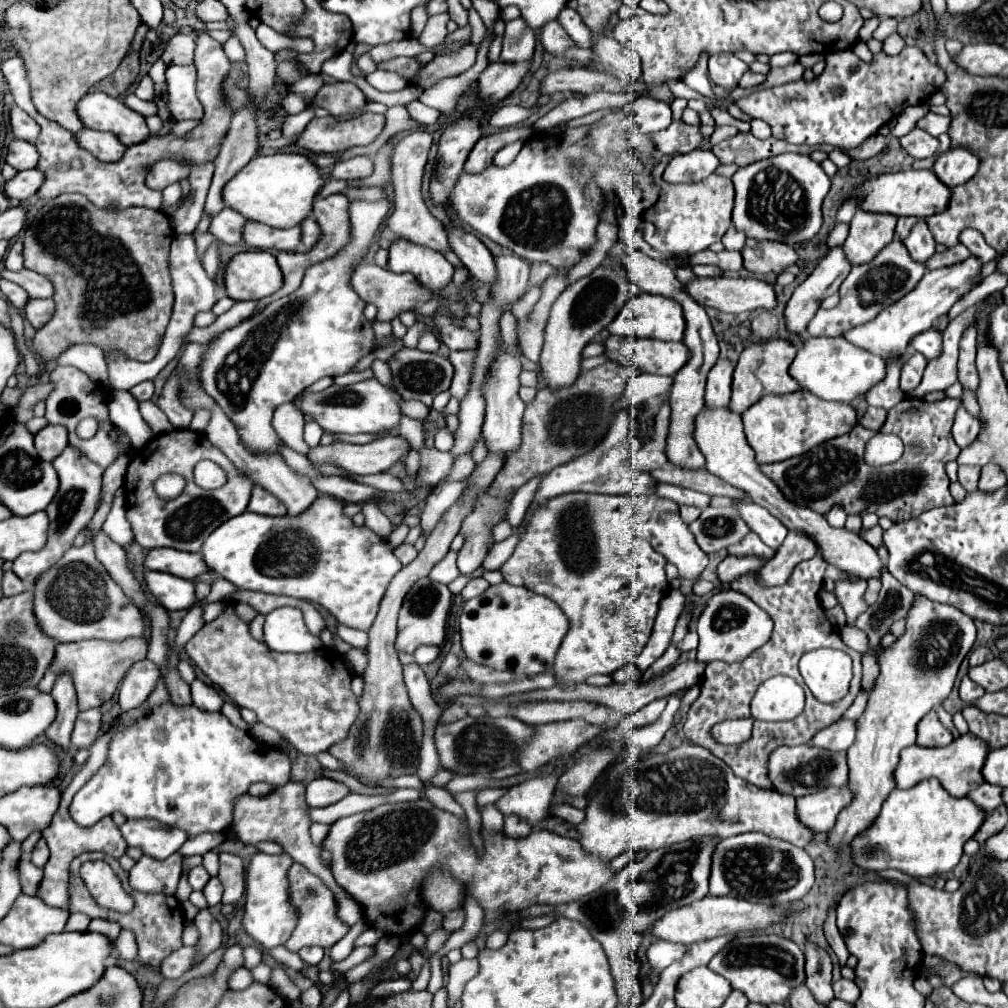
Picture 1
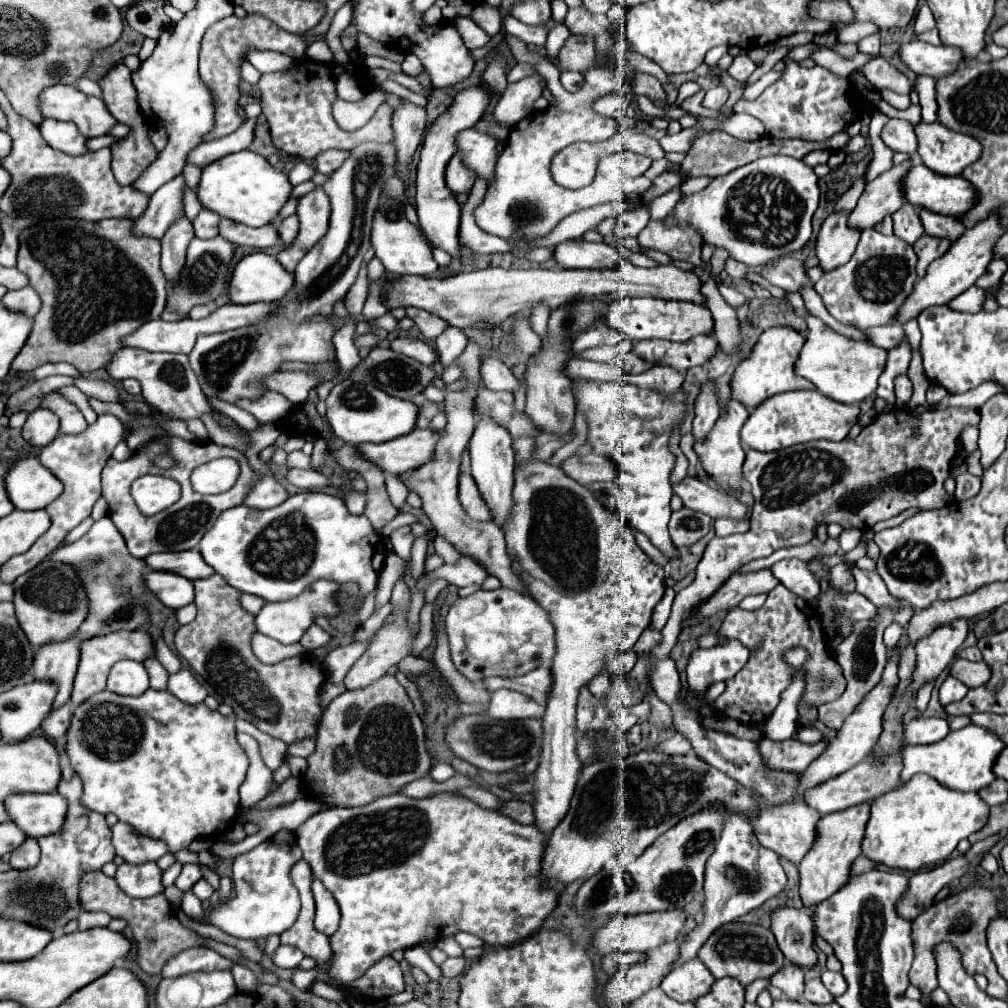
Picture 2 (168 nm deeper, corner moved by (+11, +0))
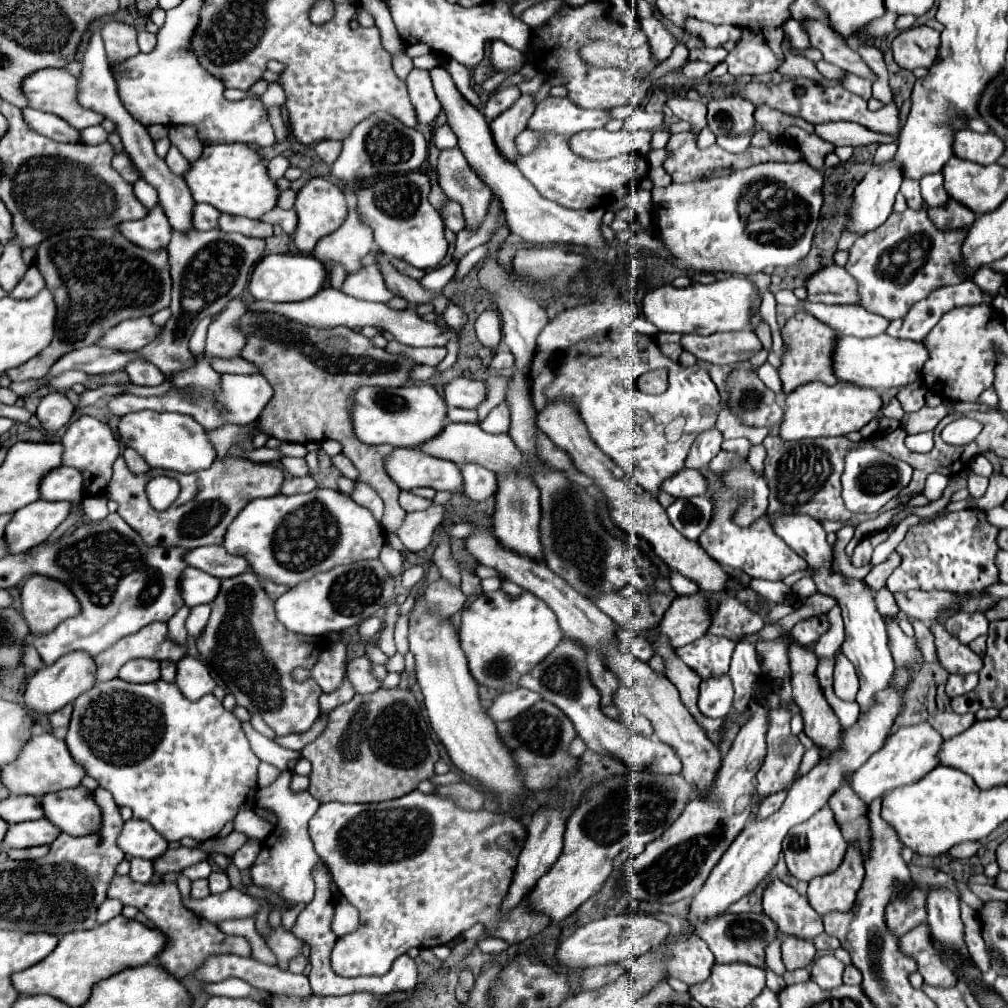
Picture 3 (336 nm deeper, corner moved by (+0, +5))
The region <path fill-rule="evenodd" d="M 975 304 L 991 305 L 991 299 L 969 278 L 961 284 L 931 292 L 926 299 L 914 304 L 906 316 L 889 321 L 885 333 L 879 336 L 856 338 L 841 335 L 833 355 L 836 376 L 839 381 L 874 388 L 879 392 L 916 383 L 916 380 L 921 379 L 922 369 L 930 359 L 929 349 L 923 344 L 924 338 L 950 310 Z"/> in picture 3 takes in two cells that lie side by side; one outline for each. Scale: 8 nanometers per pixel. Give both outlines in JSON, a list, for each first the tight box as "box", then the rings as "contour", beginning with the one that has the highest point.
[{"box":[885,278,991,341],"contour":[[[971,278],[962,281],[961,284],[938,288],[938,291],[931,292],[930,296],[927,296],[926,299],[920,300],[920,302],[914,304],[913,308],[910,308],[910,311],[906,316],[889,321],[885,334],[896,338],[923,341],[930,330],[932,330],[932,328],[934,328],[934,326],[940,322],[941,318],[950,310],[957,307],[975,304],[991,305],[991,299],[990,296],[983,293],[976,284],[972,283]]]},{"box":[833,333,929,392],"contour":[[[885,333],[871,338],[841,335],[835,346],[833,367],[839,381],[851,382],[882,392],[916,383],[916,380],[921,379],[922,369],[929,359],[929,349],[923,341],[896,338]]]}]

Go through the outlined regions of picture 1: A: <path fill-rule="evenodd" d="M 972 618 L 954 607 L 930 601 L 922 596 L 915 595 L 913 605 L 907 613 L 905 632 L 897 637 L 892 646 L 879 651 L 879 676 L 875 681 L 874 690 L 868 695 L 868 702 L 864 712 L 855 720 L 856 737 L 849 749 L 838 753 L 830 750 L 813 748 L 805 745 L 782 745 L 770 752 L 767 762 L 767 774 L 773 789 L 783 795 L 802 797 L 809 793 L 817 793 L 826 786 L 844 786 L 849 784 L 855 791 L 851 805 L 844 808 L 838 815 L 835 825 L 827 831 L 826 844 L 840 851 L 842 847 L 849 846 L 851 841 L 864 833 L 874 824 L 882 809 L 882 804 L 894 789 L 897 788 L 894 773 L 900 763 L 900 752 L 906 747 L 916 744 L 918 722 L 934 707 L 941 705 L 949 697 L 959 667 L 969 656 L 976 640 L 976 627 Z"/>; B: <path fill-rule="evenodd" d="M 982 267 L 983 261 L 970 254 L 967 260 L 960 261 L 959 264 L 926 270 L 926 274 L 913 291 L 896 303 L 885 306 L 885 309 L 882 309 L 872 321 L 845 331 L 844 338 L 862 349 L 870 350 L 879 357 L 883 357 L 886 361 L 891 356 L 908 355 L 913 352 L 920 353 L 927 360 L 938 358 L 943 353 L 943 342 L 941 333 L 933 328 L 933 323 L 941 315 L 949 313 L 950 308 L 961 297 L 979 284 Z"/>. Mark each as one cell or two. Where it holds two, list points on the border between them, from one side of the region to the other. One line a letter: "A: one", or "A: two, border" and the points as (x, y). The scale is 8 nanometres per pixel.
A: two, border (846, 752), (845, 762), (848, 767), (847, 783)
B: two, border (932, 328), (928, 328), (915, 335), (909, 341), (908, 352)

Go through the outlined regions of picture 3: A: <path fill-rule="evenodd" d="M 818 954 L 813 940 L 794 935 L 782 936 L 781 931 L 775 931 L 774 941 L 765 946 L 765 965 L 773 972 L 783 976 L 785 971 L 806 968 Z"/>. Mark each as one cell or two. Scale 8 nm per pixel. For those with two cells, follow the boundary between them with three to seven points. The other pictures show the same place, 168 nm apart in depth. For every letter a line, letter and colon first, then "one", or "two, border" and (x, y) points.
A: two, border (783, 936), (780, 944), (780, 956), (786, 970)

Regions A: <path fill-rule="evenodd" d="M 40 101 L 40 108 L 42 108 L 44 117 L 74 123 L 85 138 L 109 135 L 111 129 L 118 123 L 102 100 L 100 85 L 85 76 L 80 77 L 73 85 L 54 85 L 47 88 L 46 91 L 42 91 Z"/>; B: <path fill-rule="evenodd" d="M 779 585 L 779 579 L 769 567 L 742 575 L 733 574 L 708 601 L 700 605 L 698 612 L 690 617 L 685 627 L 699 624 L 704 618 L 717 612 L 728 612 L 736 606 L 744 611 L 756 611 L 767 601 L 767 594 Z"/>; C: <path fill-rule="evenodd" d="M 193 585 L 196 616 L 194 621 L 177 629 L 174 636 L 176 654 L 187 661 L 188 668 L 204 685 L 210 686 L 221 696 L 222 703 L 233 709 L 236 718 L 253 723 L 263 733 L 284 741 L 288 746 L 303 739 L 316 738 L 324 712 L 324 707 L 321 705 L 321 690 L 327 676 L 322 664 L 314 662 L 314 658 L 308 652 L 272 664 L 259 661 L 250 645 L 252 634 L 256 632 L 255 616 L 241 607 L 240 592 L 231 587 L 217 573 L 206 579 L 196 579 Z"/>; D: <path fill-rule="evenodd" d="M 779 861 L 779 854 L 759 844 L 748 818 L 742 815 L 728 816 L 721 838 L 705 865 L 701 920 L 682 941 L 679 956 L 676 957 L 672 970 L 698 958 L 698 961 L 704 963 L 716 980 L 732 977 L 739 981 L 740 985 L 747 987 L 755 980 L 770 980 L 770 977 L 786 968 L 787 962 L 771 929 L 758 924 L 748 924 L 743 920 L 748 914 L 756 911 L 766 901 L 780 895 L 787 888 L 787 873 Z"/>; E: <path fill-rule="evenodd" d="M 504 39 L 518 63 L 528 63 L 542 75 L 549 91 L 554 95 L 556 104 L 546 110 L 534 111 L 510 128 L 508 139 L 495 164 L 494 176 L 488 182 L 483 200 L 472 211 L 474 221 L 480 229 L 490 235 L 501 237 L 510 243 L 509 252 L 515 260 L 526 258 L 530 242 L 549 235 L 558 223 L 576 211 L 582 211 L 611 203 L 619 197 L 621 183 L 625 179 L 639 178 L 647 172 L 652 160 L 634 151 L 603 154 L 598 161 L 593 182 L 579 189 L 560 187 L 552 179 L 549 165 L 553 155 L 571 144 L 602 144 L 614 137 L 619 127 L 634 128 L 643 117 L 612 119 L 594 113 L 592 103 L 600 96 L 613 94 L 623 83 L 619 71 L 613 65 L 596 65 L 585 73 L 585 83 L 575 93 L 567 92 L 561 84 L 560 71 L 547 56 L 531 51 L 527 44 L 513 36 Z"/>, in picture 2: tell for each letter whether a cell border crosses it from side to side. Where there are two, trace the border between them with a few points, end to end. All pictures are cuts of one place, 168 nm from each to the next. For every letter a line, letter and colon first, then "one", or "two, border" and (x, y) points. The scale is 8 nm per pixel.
A: two, border (76, 84), (86, 94), (101, 98)
B: two, border (767, 593), (748, 594), (737, 605)
C: one
D: two, border (743, 920), (727, 923), (720, 927), (698, 951), (698, 957)
E: one

